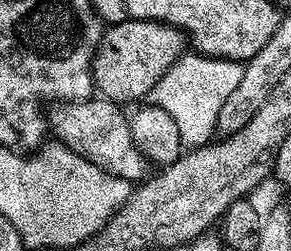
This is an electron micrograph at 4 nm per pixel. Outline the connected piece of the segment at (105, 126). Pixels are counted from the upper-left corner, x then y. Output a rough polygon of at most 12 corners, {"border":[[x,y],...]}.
{"border":[[58,100],[47,128],[79,158],[130,182],[145,155],[122,105]]}

